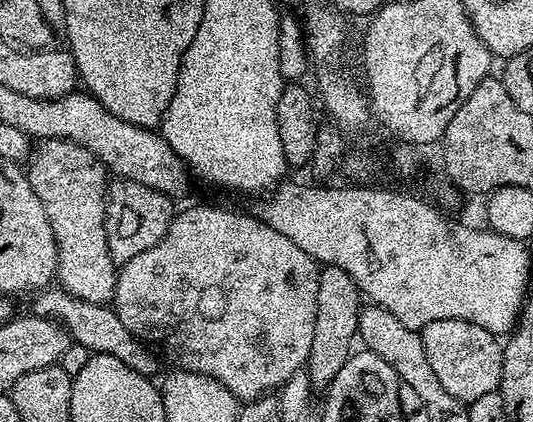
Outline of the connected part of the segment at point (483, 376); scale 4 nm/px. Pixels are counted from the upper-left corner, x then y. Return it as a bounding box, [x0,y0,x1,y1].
[420,320,504,402]

